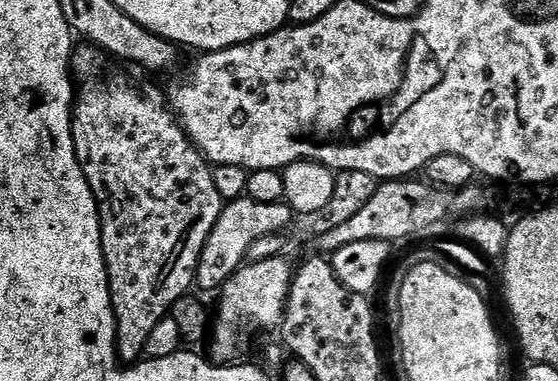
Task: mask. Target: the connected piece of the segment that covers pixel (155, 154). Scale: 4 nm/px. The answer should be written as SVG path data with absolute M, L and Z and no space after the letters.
M95 81L84 89L80 88L71 115L71 130L79 165L83 168L85 179L99 204L103 258L109 279L111 306L115 312L115 347L119 351L120 362L134 363L144 356L150 332L157 326L158 321L170 314L171 308L179 299L192 292L195 285L195 269L199 265L199 256L205 247L205 239L209 239L209 231L213 231L213 223L217 223L225 202L213 183L212 166L192 145L174 112L167 107L162 109L157 102L142 97L133 86L126 85L123 81Z

